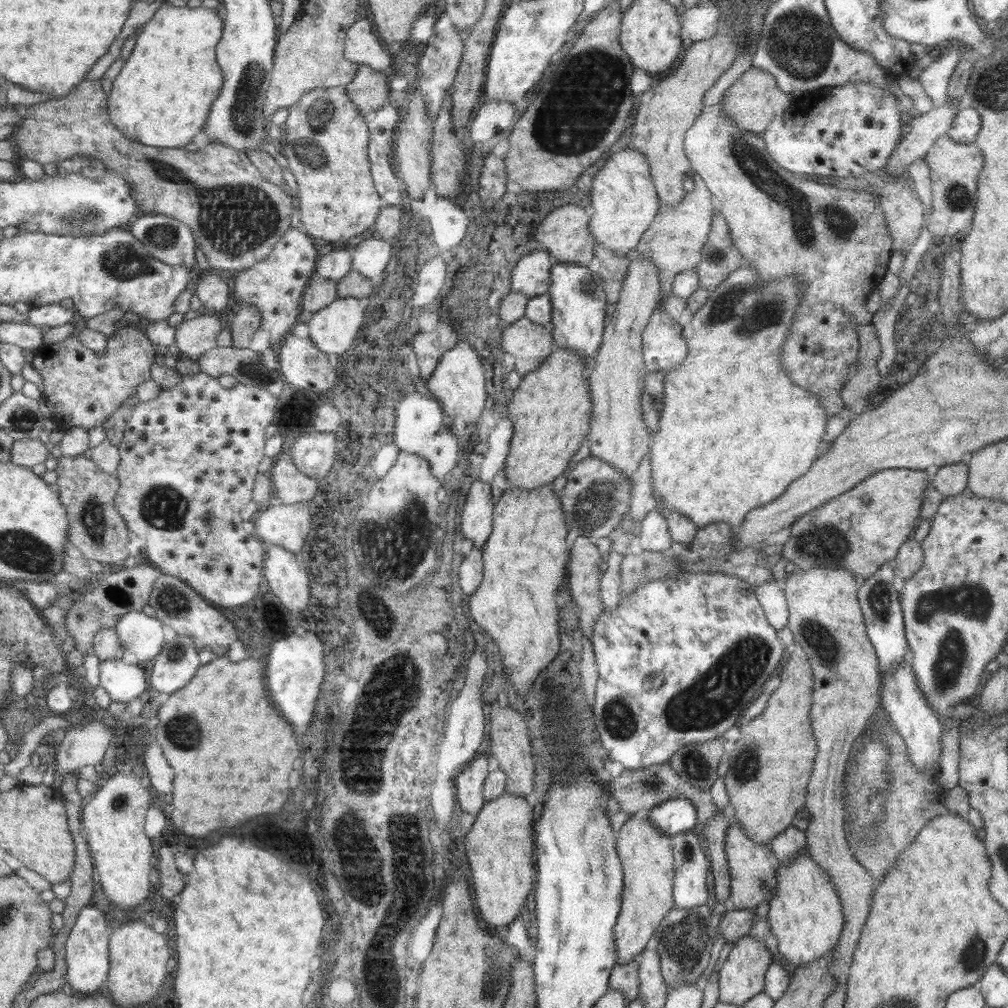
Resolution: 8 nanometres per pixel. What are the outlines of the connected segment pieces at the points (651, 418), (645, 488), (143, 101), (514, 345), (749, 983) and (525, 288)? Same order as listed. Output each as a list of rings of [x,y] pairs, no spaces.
[[[649,371],[645,375],[644,392],[641,396],[641,412],[648,432],[653,434],[659,427],[660,415],[664,406],[665,372]]]
[[[649,452],[646,453],[639,462],[636,469],[635,482],[630,499],[630,519],[638,523],[646,516],[647,512],[656,510],[653,490],[655,486],[652,482],[652,467]]]
[[[162,4],[152,20],[143,25],[130,58],[112,85],[107,109],[114,126],[134,142],[161,149],[181,149],[205,128],[212,103],[223,85],[221,68],[216,58],[216,45],[223,33],[223,20],[215,9],[190,8]]]
[[[524,316],[513,322],[501,334],[500,353],[510,353],[515,358],[515,371],[525,375],[537,369],[558,346],[549,326],[536,324]]]
[[[750,935],[741,936],[730,950],[726,962],[719,971],[719,1001],[742,1007],[750,998],[762,992],[765,987],[765,974],[772,957],[766,945]]]
[[[548,251],[532,252],[522,256],[510,277],[511,291],[532,298],[544,294],[549,289],[552,257]]]

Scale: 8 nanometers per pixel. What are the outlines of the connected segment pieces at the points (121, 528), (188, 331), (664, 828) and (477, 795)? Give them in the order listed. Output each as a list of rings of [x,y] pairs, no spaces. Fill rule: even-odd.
[[[64,456],[58,459],[55,468],[58,480],[55,489],[60,502],[67,512],[70,522],[68,541],[72,543],[88,560],[97,560],[111,566],[125,566],[131,562],[126,549],[128,527],[122,515],[114,506],[114,499],[119,489],[119,480],[114,474],[98,468],[92,459],[78,456]]]
[[[211,312],[182,321],[175,327],[175,346],[183,356],[198,360],[202,353],[217,347],[217,336],[227,322]]]
[[[684,797],[661,802],[645,815],[648,817],[648,822],[668,838],[699,828],[696,808]]]
[[[478,753],[454,777],[457,799],[463,812],[476,816],[486,803],[483,786],[488,776],[488,755]]]

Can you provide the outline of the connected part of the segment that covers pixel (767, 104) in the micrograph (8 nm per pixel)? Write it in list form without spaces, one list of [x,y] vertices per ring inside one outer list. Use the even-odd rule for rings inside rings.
[[[750,68],[724,92],[722,102],[725,113],[734,121],[736,126],[751,133],[762,135],[770,121],[776,116],[776,112],[781,113],[782,110],[788,108],[793,99],[794,96],[779,89],[775,78],[770,73]]]

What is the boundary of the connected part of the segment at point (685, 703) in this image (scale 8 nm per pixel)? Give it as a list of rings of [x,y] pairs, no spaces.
[[[714,567],[713,571],[702,573],[689,573],[682,570],[673,576],[653,579],[636,587],[632,592],[621,596],[616,610],[604,610],[598,617],[594,623],[591,642],[599,671],[594,702],[594,722],[597,725],[597,733],[608,757],[614,762],[620,762],[628,770],[666,763],[682,749],[682,746],[722,739],[732,725],[742,720],[743,713],[756,698],[760,697],[763,685],[779,671],[787,656],[787,650],[778,638],[777,630],[765,617],[762,605],[755,595],[754,586],[741,578],[721,573],[717,567]]]

